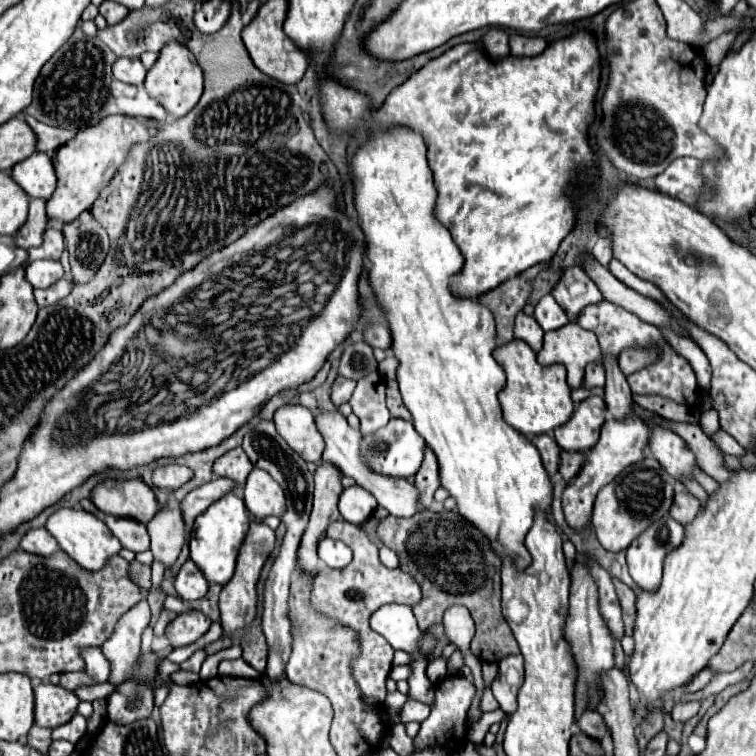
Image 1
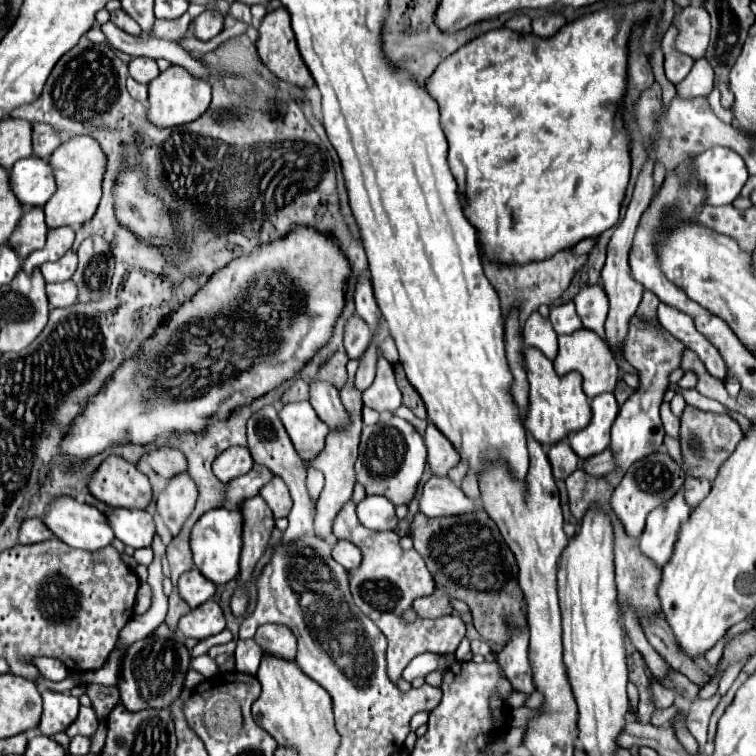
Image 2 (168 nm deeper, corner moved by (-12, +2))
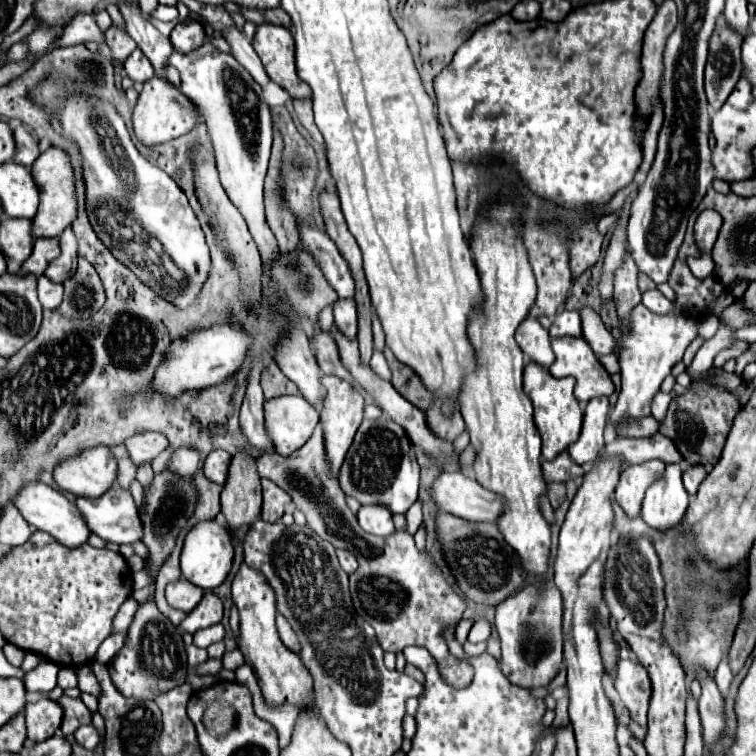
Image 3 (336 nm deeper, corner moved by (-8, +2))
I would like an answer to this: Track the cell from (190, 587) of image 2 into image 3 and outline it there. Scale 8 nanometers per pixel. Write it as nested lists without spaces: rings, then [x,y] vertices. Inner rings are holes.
[[[178,579],[166,587],[166,601],[174,609],[180,609],[184,613],[190,613],[202,599],[204,591],[196,585],[188,583],[186,579]]]

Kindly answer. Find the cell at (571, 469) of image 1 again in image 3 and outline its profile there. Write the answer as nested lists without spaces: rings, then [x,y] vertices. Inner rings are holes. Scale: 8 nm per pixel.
[[[660,433],[646,437],[646,439],[624,439],[624,437],[620,439],[618,437],[610,445],[606,445],[604,455],[610,455],[610,457],[622,455],[628,465],[644,463],[650,459],[660,459],[664,463],[682,461],[682,455],[680,455],[680,451],[676,451],[676,445]]]

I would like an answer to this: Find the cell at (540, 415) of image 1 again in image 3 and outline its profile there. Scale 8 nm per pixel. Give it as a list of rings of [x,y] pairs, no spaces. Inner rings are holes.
[[[528,363],[524,367],[524,393],[530,397],[534,405],[534,423],[542,435],[542,457],[546,461],[556,459],[562,451],[566,451],[576,439],[582,429],[582,409],[574,397],[574,379],[554,379],[548,369],[540,367],[538,363]]]

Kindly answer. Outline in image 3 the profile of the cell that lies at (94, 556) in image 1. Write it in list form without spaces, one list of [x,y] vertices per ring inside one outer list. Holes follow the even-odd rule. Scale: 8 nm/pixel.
[[[26,483],[14,497],[12,503],[18,507],[20,515],[38,531],[46,531],[50,533],[54,539],[58,539],[62,545],[66,547],[80,547],[82,543],[86,543],[90,531],[88,527],[84,527],[84,519],[80,519],[80,513],[76,511],[76,505],[70,503],[58,489],[52,489],[44,483]]]

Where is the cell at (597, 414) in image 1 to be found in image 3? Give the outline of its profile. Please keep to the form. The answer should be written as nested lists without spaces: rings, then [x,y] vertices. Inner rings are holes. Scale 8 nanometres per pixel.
[[[608,397],[592,399],[584,409],[582,431],[576,443],[568,447],[568,453],[574,463],[584,465],[594,461],[604,451],[604,427],[608,419]]]

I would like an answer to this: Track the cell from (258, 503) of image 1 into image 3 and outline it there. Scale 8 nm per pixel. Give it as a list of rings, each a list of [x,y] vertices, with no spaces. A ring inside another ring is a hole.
[[[262,479],[262,511],[260,517],[268,523],[276,523],[278,519],[282,519],[286,505],[292,499],[288,499],[288,493],[284,493],[280,487],[276,487],[276,483]]]

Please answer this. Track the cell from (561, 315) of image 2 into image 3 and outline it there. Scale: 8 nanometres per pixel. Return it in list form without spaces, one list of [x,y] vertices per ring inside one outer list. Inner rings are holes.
[[[560,311],[550,327],[550,337],[582,337],[582,327],[580,327],[580,313],[578,311]]]

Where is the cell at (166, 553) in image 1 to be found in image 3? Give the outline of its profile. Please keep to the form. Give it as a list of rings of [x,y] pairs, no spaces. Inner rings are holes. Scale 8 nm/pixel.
[[[178,447],[172,453],[170,459],[170,467],[178,473],[178,475],[194,475],[200,463],[200,451],[196,447]]]

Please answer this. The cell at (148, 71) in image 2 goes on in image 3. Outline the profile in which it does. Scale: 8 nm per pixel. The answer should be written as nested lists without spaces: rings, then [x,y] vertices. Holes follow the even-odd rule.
[[[134,49],[132,55],[126,59],[124,71],[134,83],[146,83],[148,79],[154,77],[152,65],[148,63],[148,59],[144,59],[144,53],[140,49]]]

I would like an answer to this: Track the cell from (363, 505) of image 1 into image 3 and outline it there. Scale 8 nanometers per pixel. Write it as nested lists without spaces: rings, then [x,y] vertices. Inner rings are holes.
[[[380,505],[360,507],[358,521],[360,521],[360,527],[366,533],[372,533],[372,535],[378,535],[378,537],[388,537],[388,535],[394,533],[392,513],[386,507],[380,507]]]

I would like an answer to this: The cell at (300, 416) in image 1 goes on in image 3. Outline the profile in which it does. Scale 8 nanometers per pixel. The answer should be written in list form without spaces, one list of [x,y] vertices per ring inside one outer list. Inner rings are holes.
[[[282,395],[264,403],[266,433],[280,455],[290,455],[312,435],[320,413],[302,395]]]

